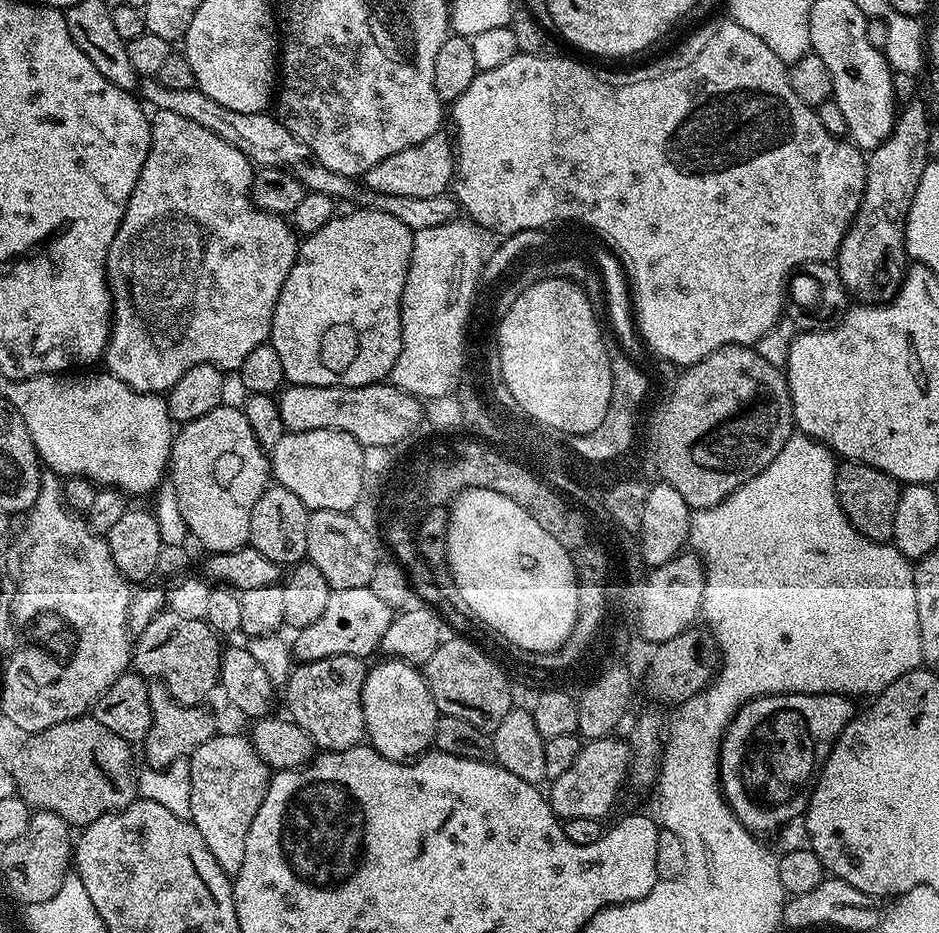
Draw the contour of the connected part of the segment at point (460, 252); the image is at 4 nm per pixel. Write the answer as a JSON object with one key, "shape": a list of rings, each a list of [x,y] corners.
{"shape":[[[460,219],[447,220],[442,226],[430,226],[428,230],[415,233],[412,237],[412,257],[400,299],[402,354],[398,354],[398,362],[394,362],[390,382],[395,388],[401,388],[421,401],[426,396],[440,395],[455,381],[455,367],[460,363],[461,324],[464,324],[473,280],[485,262],[486,247],[480,241],[481,229],[467,219]]]}

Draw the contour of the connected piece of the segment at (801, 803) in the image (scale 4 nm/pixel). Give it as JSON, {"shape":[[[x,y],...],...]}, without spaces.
{"shape":[[[783,692],[781,696],[759,696],[736,711],[736,717],[728,723],[724,739],[720,742],[720,791],[728,809],[744,828],[753,834],[772,832],[791,820],[799,821],[803,817],[820,767],[826,762],[844,727],[858,711],[857,705],[852,704],[855,704],[853,697],[838,692]]]}

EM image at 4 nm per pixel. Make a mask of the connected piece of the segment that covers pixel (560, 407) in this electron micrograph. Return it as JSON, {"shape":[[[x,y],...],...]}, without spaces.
{"shape":[[[573,280],[539,281],[515,299],[496,330],[502,378],[522,411],[530,420],[576,437],[602,426],[612,380],[608,344],[582,289]]]}

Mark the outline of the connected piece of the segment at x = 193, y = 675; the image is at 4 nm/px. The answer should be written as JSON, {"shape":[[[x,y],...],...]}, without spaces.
{"shape":[[[171,610],[159,612],[135,637],[130,652],[130,664],[145,678],[166,686],[177,704],[200,706],[204,699],[218,688],[220,679],[221,637],[208,625],[207,620],[182,618]]]}

